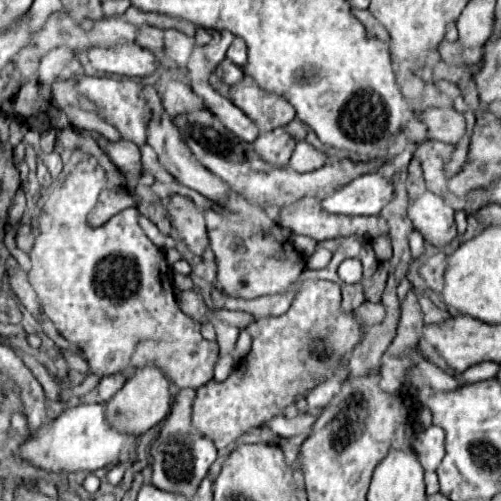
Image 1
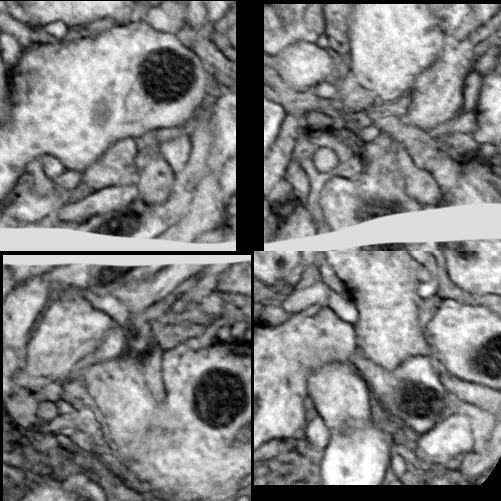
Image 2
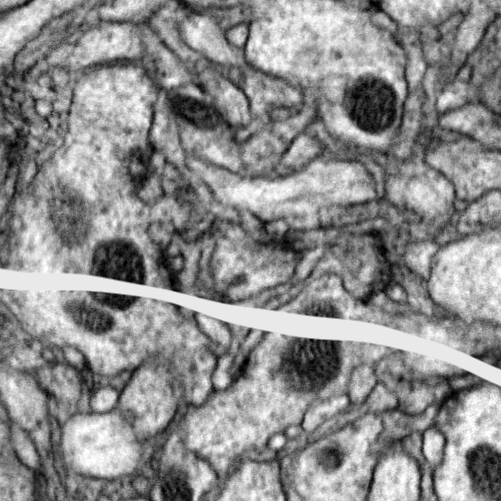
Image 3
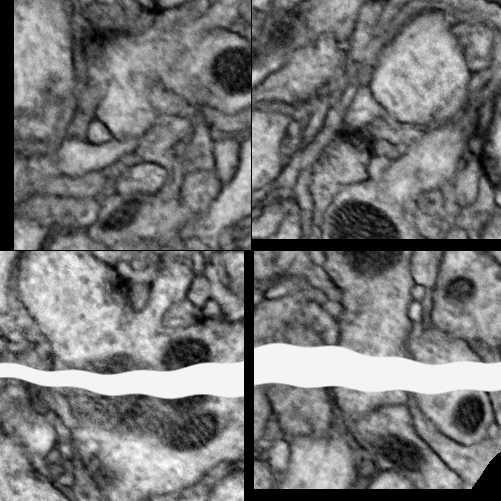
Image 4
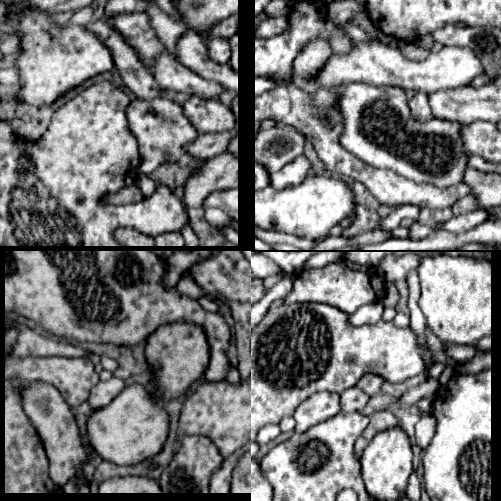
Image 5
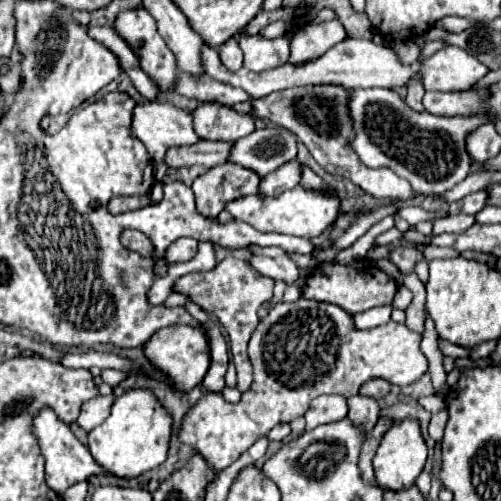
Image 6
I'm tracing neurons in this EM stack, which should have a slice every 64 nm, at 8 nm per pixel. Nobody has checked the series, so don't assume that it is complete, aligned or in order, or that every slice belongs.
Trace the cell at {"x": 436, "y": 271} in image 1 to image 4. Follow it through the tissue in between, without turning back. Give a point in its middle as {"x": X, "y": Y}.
{"x": 364, "y": 108}

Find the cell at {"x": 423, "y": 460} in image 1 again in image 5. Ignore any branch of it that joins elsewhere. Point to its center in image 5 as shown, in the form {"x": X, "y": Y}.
{"x": 425, "y": 431}

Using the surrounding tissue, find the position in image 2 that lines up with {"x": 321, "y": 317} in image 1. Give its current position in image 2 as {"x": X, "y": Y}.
{"x": 354, "y": 205}

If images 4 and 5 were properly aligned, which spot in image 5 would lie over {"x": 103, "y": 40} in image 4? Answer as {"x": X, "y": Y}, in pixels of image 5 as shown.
{"x": 313, "y": 3}

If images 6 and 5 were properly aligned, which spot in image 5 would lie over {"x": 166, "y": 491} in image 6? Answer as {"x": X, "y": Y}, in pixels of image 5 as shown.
{"x": 171, "y": 482}

